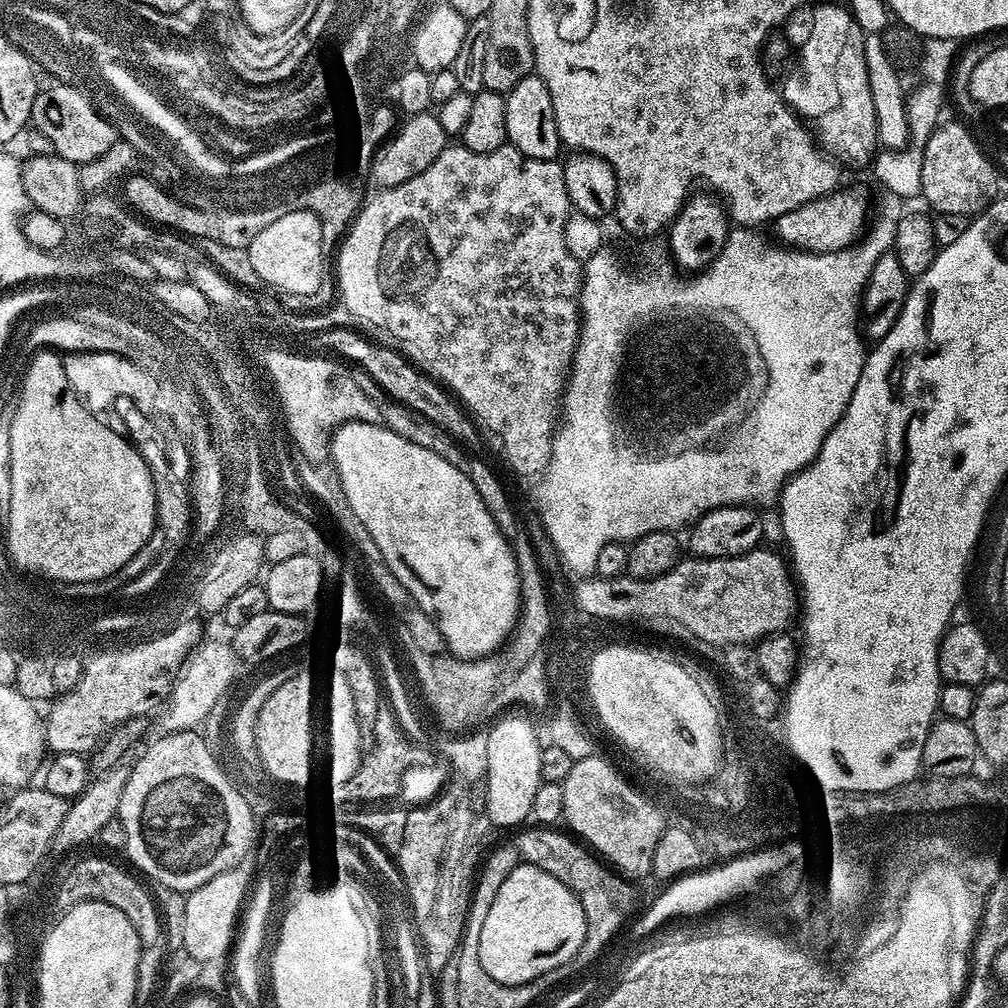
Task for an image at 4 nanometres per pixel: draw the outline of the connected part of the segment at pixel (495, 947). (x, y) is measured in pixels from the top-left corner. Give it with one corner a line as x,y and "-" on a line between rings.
520,864
510,878
502,882
498,895
494,897
494,906
490,906
490,914
486,914
482,922
478,958
482,962
482,970
500,984
528,984
534,978
572,961
585,938
586,918
575,894
562,886
558,878
546,874
546,870
533,864

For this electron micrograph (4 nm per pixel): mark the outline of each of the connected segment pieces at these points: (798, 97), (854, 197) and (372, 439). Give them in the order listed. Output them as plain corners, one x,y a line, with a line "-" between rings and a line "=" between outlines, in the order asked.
824,2
812,12
810,32
800,48
800,76
787,80
781,87
781,96
796,115
806,120
817,120
836,108
840,101
836,68
846,38
853,33
851,11
844,5
=
837,190
782,214
774,222
776,232
785,245
801,252
842,252
865,235
868,218
868,196
864,192
=
350,421
337,428
331,435
330,459
336,466
341,489
345,492
348,503
348,511
354,517
355,523
366,533
367,539
374,545
382,563
393,572
398,582
409,592
413,605
431,616
438,631
444,636
447,651
453,656
460,657
461,660
475,660
497,651
512,635
517,617
520,615
519,570
509,537
500,532
490,511
483,505
483,498
470,482
470,478
458,466
450,466
446,458
434,454
434,450
426,446
416,446
413,442
408,442
406,438
399,437
398,434
376,422

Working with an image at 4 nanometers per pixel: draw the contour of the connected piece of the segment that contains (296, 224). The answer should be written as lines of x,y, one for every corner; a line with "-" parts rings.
312,212
283,214
256,235
247,247
250,263
258,274
261,285
273,289
279,285
288,298
312,296
321,291
322,278
322,226

